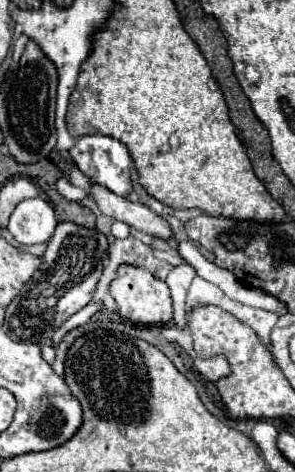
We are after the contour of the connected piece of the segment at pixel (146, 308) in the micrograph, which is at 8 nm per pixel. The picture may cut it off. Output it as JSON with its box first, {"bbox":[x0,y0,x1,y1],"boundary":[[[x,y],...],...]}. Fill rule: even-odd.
{"bbox":[109,265,173,325],"boundary":[[[119,265],[117,277],[109,285],[109,293],[117,301],[117,313],[137,325],[165,325],[167,319],[173,319],[173,301],[169,285],[143,267]]]}

